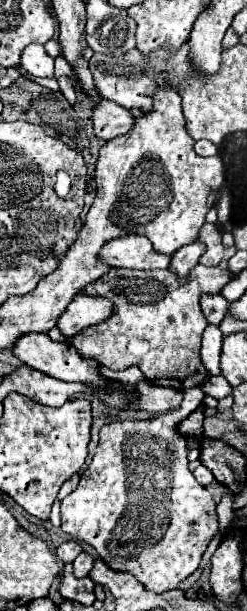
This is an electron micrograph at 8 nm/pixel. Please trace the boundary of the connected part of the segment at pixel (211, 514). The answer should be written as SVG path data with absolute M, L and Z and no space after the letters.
M193 387L183 393L181 407L175 411L145 421L111 421L103 425L93 461L81 471L79 487L61 501L61 529L67 535L93 545L111 569L135 575L145 589L155 593L175 589L179 581L189 577L197 569L209 541L219 533L215 501L189 471L187 437L179 433L179 423L201 405L203 397L201 387Z

